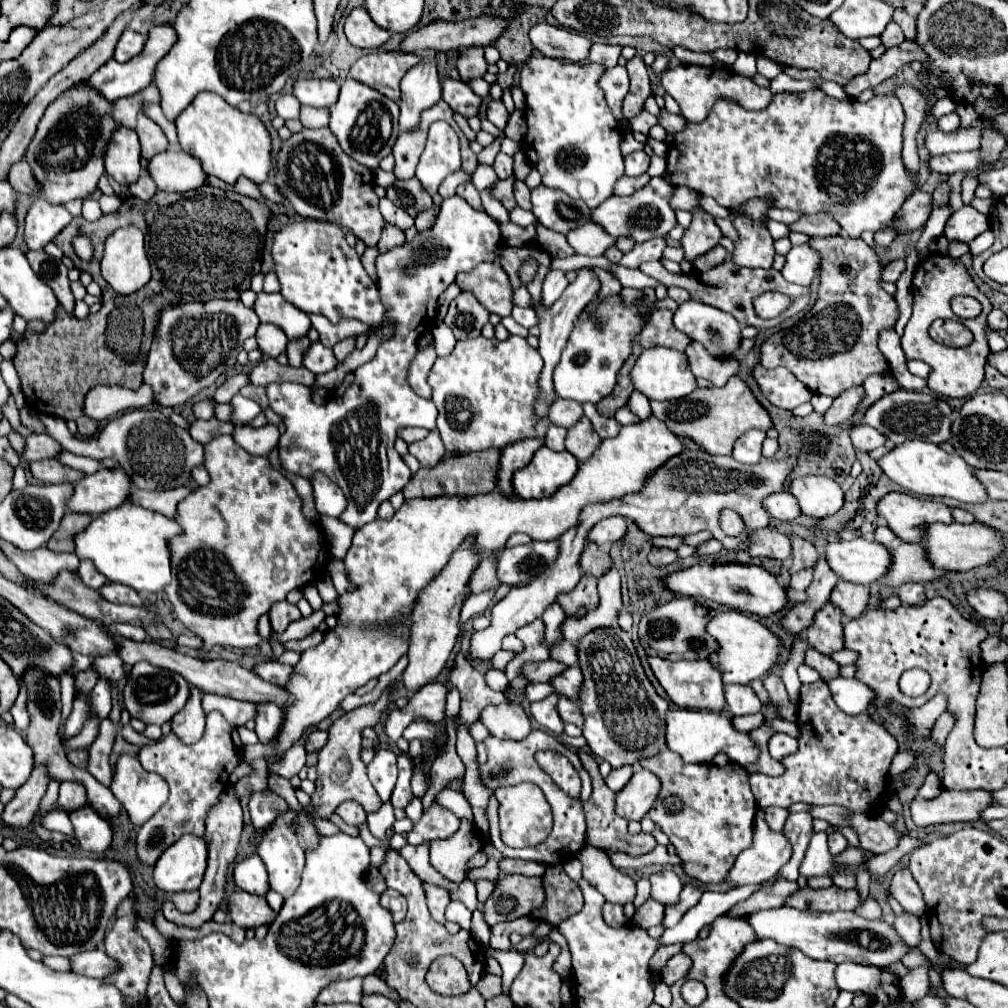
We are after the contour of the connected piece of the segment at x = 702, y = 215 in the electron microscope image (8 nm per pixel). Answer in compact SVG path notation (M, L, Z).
M698 209L692 217L692 225L684 231L682 237L682 249L684 249L684 259L692 263L706 251L718 245L722 233L718 225L714 223L714 217L702 209Z

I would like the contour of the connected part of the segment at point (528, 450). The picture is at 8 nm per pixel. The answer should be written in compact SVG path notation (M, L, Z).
M522 439L520 443L512 443L506 449L502 449L502 461L498 471L498 487L504 495L514 495L512 491L512 473L520 467L524 467L532 455L544 447L542 439Z

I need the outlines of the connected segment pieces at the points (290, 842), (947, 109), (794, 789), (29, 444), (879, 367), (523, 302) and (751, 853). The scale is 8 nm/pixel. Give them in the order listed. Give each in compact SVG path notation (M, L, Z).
M286 809L266 829L266 833L262 835L260 845L256 847L256 853L260 855L260 859L266 865L270 889L278 891L284 899L290 897L296 891L296 887L300 885L300 875L302 875L302 869L304 869L304 849L300 847L300 841L298 841L298 811Z
M944 97L944 99L938 99L938 103L930 109L930 113L932 113L934 117L942 117L942 115L946 115L946 113L952 113L954 109L956 109L954 99L952 99L952 97Z
M816 681L812 685L802 685L800 689L800 707L798 707L798 727L800 727L800 747L798 753L788 755L782 759L786 771L780 777L768 777L762 773L750 775L750 787L760 807L790 807L792 803L806 801L812 805L830 805L838 803L854 813L866 813L872 811L882 799L884 799L884 779L888 773L888 767L898 751L898 741L878 723L874 723L868 713L864 711L858 717L850 717L840 711L840 707L832 701L832 695L828 691L826 681Z
M30 435L26 437L26 449L24 449L24 459L28 461L40 461L40 459L54 459L62 453L64 449L50 437L50 435Z
M812 237L810 245L824 257L818 301L794 329L778 331L762 345L760 365L766 369L782 365L812 393L836 397L854 385L862 385L868 375L888 369L888 361L876 343L880 329L894 327L898 307L894 297L880 289L880 259L862 239Z
M521 286L514 291L513 302L516 306L532 307L532 298L526 287Z
M758 811L754 823L754 843L740 853L724 883L730 887L760 885L772 879L780 871L780 867L790 861L790 855L792 849L786 837L782 833L770 831L764 823L764 813Z

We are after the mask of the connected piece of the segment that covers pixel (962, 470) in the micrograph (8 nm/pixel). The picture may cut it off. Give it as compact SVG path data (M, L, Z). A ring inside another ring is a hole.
M908 441L890 449L878 459L880 469L888 479L902 485L906 491L922 497L952 497L962 503L982 503L986 501L986 489L978 483L972 467L960 459L960 455L950 455L942 447L926 441Z

